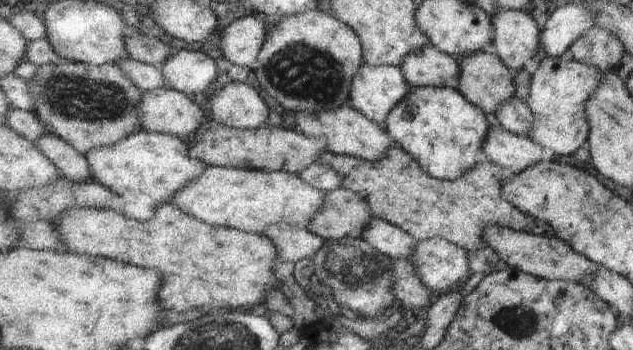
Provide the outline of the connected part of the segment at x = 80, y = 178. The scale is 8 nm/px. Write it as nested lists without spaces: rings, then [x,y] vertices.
[[[48,132],[32,143],[58,166],[64,177],[74,182],[95,181],[95,173],[92,173],[88,160],[70,142]]]

